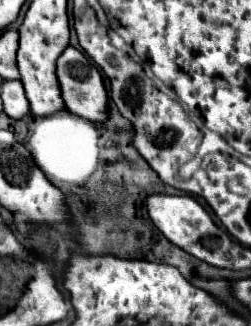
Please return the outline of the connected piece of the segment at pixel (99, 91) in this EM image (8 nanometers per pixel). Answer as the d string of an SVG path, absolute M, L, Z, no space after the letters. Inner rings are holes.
M68 46L56 60L56 76L62 92L62 100L68 112L86 118L90 122L104 122L108 118L108 94L98 66L80 50Z

